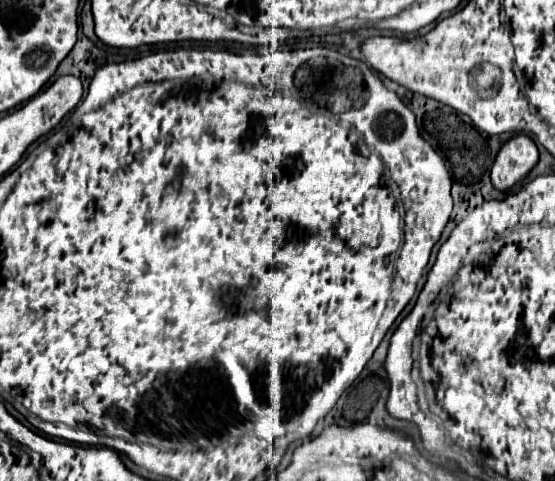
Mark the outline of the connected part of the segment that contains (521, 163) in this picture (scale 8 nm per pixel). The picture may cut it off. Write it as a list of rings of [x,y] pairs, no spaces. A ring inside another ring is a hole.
[[[516,135],[508,139],[492,165],[492,185],[500,191],[510,189],[514,183],[522,181],[530,169],[538,163],[538,149],[528,135]]]

